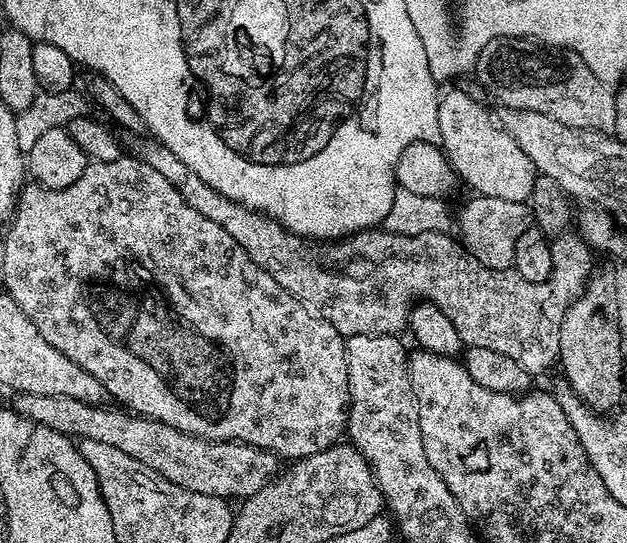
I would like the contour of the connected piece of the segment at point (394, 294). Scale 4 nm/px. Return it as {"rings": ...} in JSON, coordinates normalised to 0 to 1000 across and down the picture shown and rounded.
{"rings":[[[225,252],[217,291],[241,311],[254,311],[285,352],[305,385],[356,414],[356,422],[490,576],[534,599],[542,617],[624,617],[648,608],[660,558],[692,558],[726,599],[743,641],[789,643],[815,665],[828,665],[845,692],[887,670],[893,659],[892,611],[903,571],[927,541],[944,506],[947,464],[917,425],[887,435],[879,446],[880,503],[872,517],[848,521],[813,495],[777,495],[721,431],[705,427],[640,435],[616,422],[571,425],[542,444],[499,444],[464,429],[453,411],[356,363],[317,328],[311,311],[298,311],[266,267],[242,252]]]}

